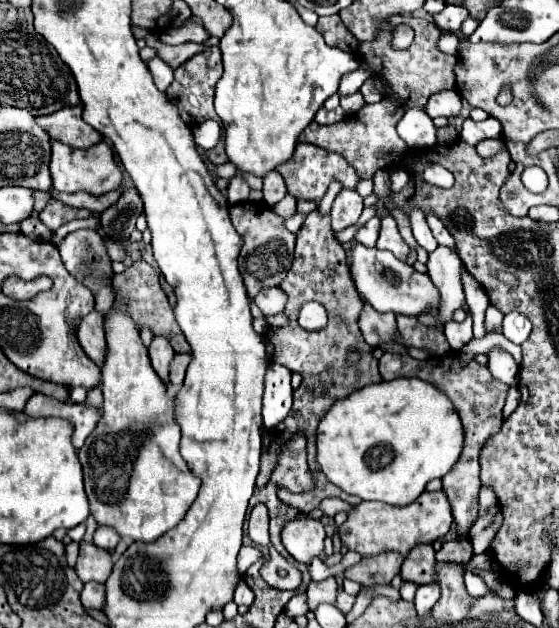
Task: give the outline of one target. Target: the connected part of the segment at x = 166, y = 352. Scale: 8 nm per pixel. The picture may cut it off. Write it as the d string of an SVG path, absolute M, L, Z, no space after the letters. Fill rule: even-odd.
M154 336L150 348L148 348L148 356L150 356L150 362L152 362L152 368L158 372L158 378L162 378L162 382L168 386L170 384L170 378L168 378L168 368L170 368L170 362L174 358L174 350L170 346L170 342L166 338L158 338Z

